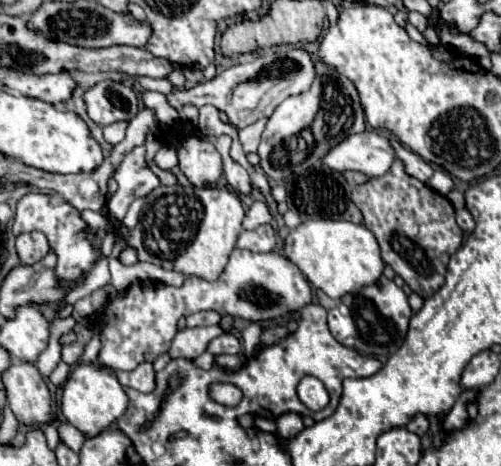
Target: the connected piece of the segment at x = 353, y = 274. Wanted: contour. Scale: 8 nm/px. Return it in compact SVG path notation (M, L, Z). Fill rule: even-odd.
M307 219L297 229L293 229L283 247L283 255L295 263L315 289L325 291L333 299L341 299L363 285L371 285L383 273L383 259L379 255L379 245L375 235L351 221L335 219Z

